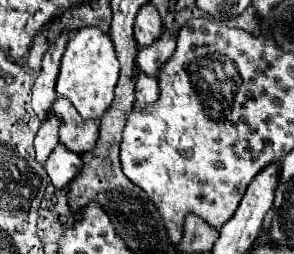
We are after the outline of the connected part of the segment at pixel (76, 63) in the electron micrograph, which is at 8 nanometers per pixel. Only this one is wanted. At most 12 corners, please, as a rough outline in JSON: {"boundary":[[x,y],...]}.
{"boundary":[[84,27],[62,55],[56,93],[82,119],[114,99],[112,39]]}

